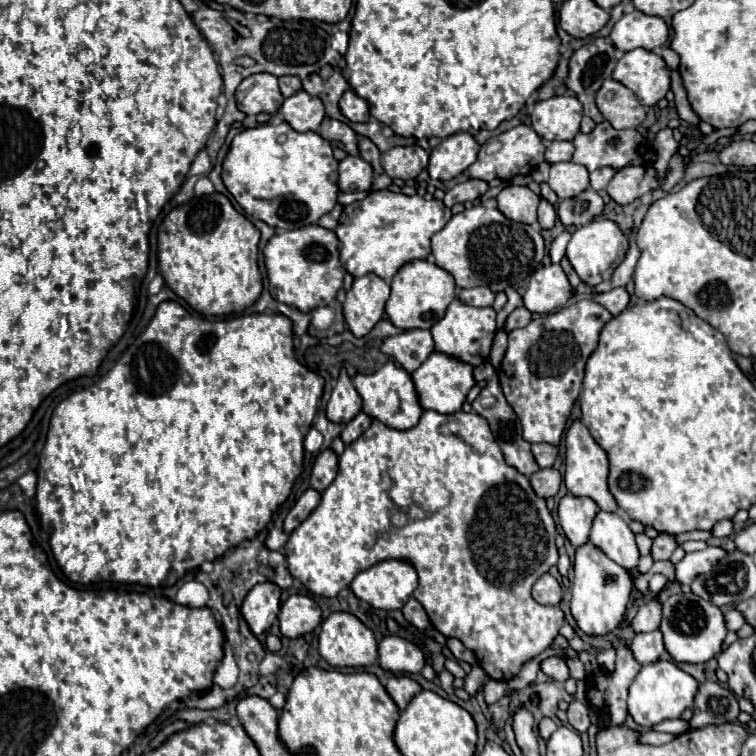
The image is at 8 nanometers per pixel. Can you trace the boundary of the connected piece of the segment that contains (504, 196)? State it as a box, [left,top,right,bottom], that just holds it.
[497,186,539,222]

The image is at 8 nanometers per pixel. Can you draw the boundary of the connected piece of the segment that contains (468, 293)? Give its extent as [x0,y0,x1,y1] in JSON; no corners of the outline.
[459,288,495,306]

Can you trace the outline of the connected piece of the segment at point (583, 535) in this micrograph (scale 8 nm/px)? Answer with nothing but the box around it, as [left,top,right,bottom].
[559,494,599,548]

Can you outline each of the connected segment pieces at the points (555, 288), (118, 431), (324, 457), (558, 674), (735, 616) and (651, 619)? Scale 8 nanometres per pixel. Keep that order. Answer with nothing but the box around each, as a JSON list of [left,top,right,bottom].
[[523,249,571,314],[35,302,323,586],[309,448,337,492],[541,656,569,682],[725,608,745,632],[631,602,661,632]]

